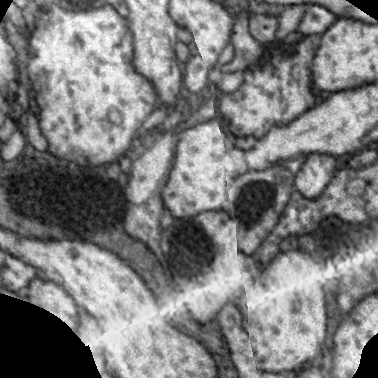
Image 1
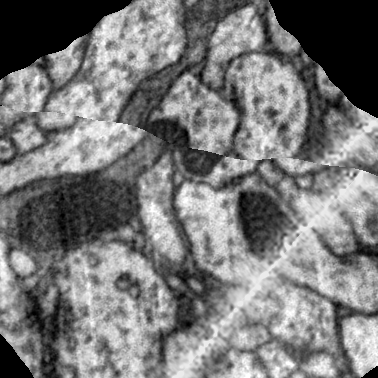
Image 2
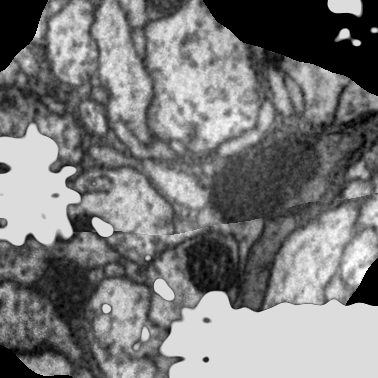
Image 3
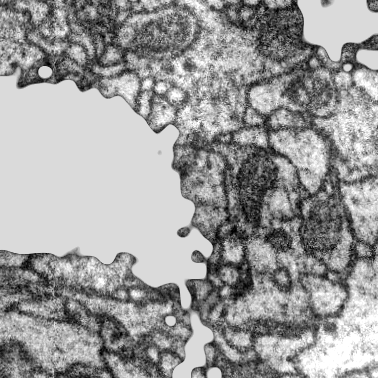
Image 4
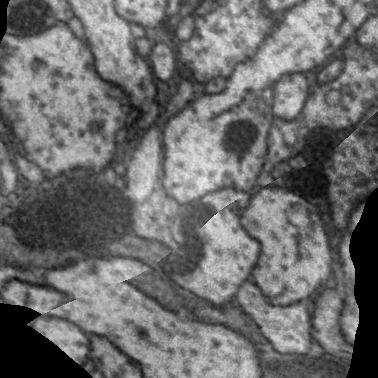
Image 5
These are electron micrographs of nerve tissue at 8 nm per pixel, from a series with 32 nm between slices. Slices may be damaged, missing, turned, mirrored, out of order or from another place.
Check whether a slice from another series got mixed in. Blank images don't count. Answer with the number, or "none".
4

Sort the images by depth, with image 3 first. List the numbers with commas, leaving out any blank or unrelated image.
3, 5, 1, 2

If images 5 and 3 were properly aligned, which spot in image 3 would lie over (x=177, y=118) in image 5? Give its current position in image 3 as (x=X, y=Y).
(x=121, y=170)

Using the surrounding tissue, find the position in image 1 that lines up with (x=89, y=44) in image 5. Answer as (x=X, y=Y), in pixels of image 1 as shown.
(x=131, y=36)

